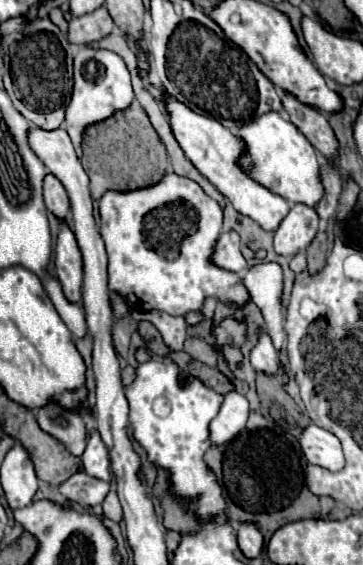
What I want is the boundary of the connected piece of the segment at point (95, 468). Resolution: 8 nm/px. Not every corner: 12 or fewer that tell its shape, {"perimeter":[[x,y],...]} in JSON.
{"perimeter":[[94,421],[82,455],[84,471],[96,479],[114,483],[110,455]]}

